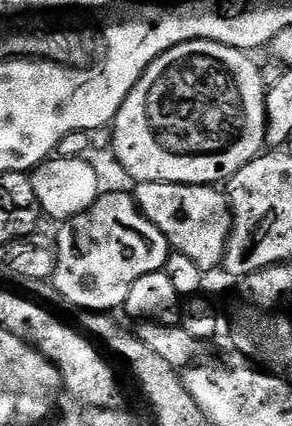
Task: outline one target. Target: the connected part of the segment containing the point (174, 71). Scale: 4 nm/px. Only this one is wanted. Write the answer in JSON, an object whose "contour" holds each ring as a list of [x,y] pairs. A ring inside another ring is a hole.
{"contour":[[[193,40],[185,44],[177,44],[177,48],[169,48],[137,80],[137,84],[129,92],[129,96],[121,104],[117,112],[113,129],[110,131],[111,143],[110,149],[114,151],[116,159],[120,162],[124,175],[129,179],[135,178],[136,183],[141,182],[172,182],[173,184],[193,184],[194,186],[215,186],[216,184],[226,183],[245,164],[249,164],[264,153],[267,140],[267,92],[262,84],[262,72],[260,63],[255,63],[250,53],[229,48],[225,44],[217,44],[209,40]]]}

